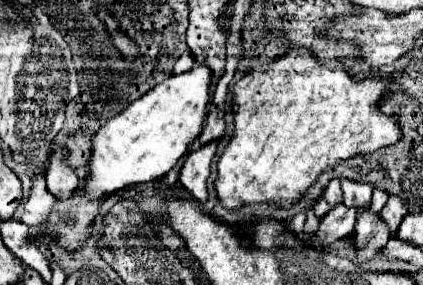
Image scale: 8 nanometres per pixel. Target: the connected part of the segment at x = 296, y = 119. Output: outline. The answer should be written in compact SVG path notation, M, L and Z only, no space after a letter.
M294 49L244 75L234 87L234 133L218 161L218 177L214 183L222 207L226 211L236 211L250 203L276 203L284 209L292 207L318 177L338 161L394 145L400 139L396 115L384 115L378 109L388 81L390 77L354 81L340 61L324 65L304 49Z

